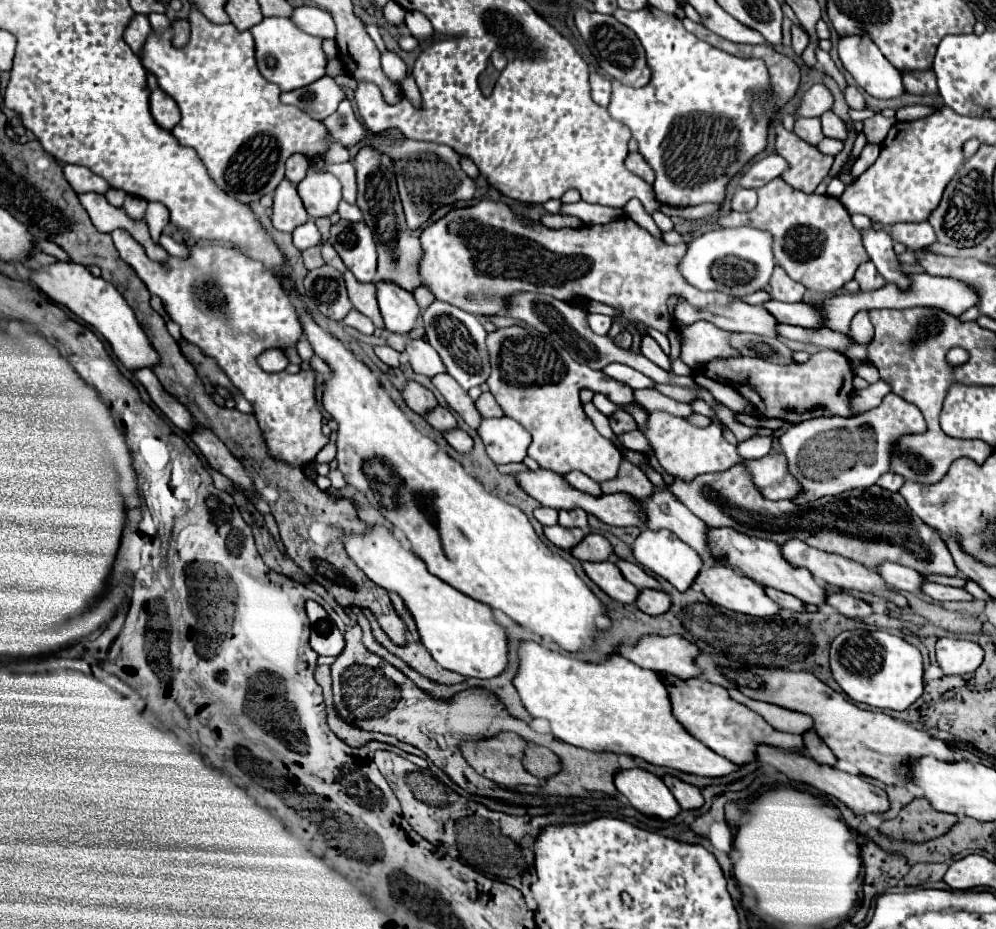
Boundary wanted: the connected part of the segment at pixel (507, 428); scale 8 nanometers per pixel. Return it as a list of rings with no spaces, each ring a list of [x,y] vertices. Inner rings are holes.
[[[511,417],[483,419],[479,437],[495,463],[521,463],[531,445],[531,435]]]

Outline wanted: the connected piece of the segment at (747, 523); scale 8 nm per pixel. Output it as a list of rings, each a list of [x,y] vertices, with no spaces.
[[[737,465],[723,473],[697,475],[691,481],[679,481],[675,477],[675,481],[669,485],[669,491],[675,493],[675,497],[701,521],[713,527],[733,527],[739,533],[771,539],[779,545],[797,537],[815,549],[843,555],[865,565],[867,569],[875,569],[879,563],[891,561],[923,573],[925,581],[941,585],[963,589],[969,581],[963,577],[963,573],[959,573],[947,545],[941,541],[937,531],[919,517],[913,517],[899,493],[891,493],[877,485],[863,491],[853,489],[835,497],[821,497],[809,505],[797,507],[793,501],[767,501],[755,489],[749,473]]]

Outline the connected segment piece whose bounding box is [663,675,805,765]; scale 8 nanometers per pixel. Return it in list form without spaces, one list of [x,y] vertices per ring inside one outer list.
[[[663,675],[663,683],[669,691],[671,703],[673,703],[673,715],[677,717],[679,723],[683,723],[689,733],[705,743],[709,749],[715,753],[723,755],[725,759],[737,763],[737,765],[747,765],[757,757],[757,745],[771,745],[771,747],[781,747],[785,751],[797,751],[805,753],[803,737],[793,735],[793,733],[783,733],[773,729],[759,713],[751,711],[749,707],[733,701],[721,685],[703,681],[703,679],[677,679],[673,675]]]

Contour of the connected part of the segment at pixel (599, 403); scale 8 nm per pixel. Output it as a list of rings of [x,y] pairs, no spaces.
[[[597,393],[595,397],[593,397],[593,405],[603,413],[603,415],[611,415],[615,409],[619,409],[617,405],[613,405],[605,395],[601,395],[601,393]]]

